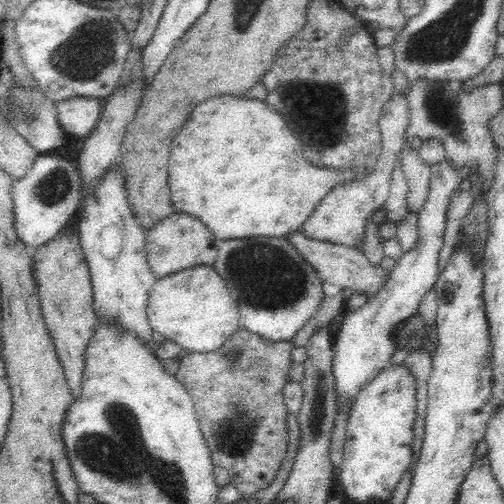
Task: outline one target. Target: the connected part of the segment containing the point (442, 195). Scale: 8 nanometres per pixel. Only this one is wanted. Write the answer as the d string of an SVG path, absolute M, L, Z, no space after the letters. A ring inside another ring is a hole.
M447 160L437 162L431 169L430 190L424 206L418 210L418 244L404 252L397 260L394 270L389 274L387 281L376 291L375 295L368 297L366 304L360 306L358 310L346 310L344 322L340 326L340 331L334 336L334 358L333 372L336 378L336 407L348 403L348 414L351 410L353 400L361 386L370 384L380 372L384 372L389 366L389 360L397 350L397 341L395 333L403 326L413 315L418 313L418 307L422 301L422 296L426 294L437 282L438 265L437 256L442 248L442 237L445 227L445 212L448 206L449 197L453 192L460 189L458 187L461 181L460 170L454 168L451 162Z

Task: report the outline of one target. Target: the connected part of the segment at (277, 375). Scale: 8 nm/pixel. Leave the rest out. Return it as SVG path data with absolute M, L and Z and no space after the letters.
M239 326L233 336L212 352L185 352L179 358L180 368L175 378L191 396L197 421L214 466L230 471L240 494L253 497L267 487L280 470L282 459L289 452L289 434L286 428L287 406L282 387L290 382L290 352L296 348L291 342L272 342Z

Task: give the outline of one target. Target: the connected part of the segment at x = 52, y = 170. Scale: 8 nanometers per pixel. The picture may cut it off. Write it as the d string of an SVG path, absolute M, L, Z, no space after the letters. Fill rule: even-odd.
M40 153L22 178L13 180L14 228L19 239L30 249L52 240L79 210L82 179L77 163L66 158Z

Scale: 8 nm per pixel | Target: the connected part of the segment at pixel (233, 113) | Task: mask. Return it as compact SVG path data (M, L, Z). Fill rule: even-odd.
M216 96L200 102L188 116L176 142L172 142L168 186L173 207L176 212L200 218L218 236L218 241L251 236L284 237L301 228L336 184L362 180L371 174L368 167L315 167L304 158L304 144L298 140L282 115L270 110L264 102L234 96Z

